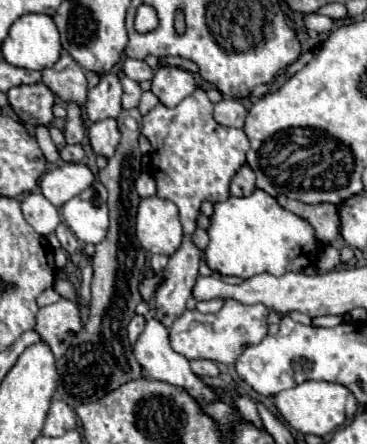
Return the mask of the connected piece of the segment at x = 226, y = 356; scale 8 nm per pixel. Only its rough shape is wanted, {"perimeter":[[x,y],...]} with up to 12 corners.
{"perimeter":[[228,299],[186,309],[170,345],[186,359],[234,363],[268,335],[268,307]]}

